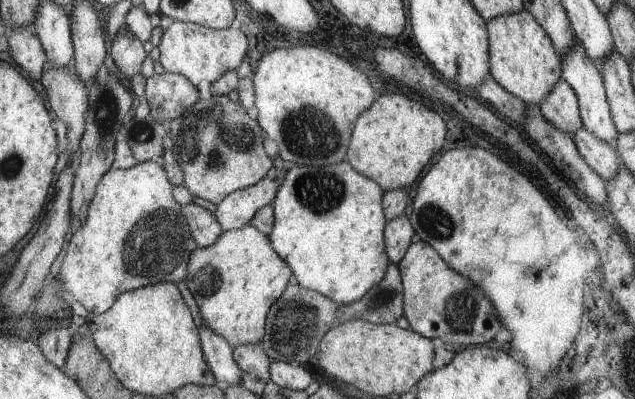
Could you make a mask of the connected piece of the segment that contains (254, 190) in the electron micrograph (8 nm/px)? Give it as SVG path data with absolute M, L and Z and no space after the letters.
M264 176L258 183L228 194L214 213L222 229L237 230L248 225L259 209L271 205L278 188L275 179Z

